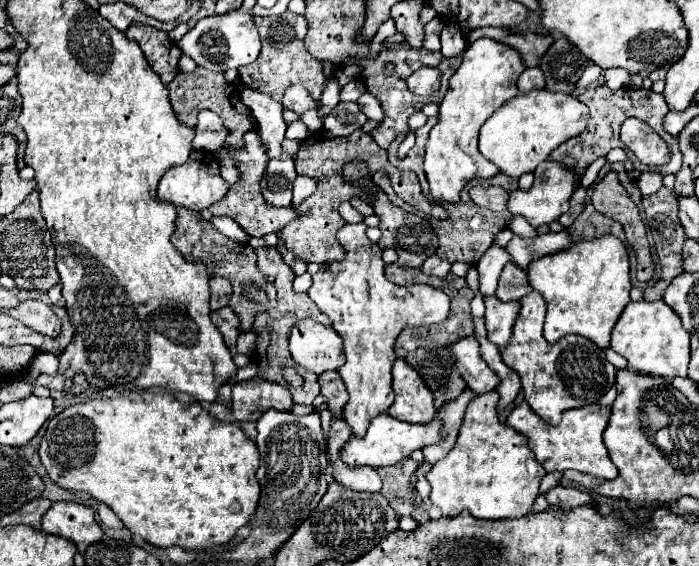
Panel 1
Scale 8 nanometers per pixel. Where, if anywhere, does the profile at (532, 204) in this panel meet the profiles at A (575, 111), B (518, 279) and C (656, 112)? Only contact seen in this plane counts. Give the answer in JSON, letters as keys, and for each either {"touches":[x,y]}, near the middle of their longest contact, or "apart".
{"A":{"touches":[539,164]},"B":"apart","C":{"touches":[564,167]}}

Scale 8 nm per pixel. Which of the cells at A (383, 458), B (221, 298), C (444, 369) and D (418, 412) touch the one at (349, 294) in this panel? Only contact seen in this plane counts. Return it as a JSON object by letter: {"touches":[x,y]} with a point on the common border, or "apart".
{"A":{"touches":[368,425]},"B":"apart","C":{"touches":[425,326]},"D":{"touches":[391,386]}}

